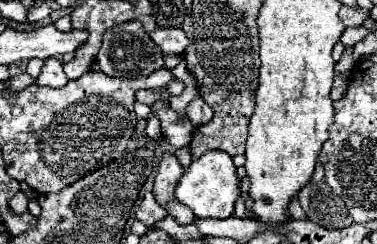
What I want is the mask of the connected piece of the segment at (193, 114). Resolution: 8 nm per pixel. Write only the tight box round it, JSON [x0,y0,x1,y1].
[186,97,212,127]

